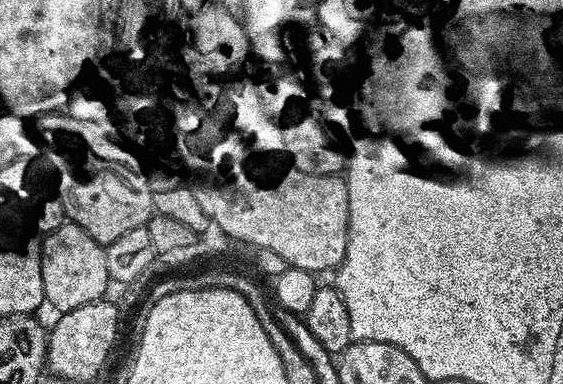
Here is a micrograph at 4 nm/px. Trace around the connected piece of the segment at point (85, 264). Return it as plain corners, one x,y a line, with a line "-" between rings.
65,221
55,231
46,232
41,243
43,298
56,307
56,312
72,311
108,294
109,280
103,249
104,244
93,241
85,229
70,221

